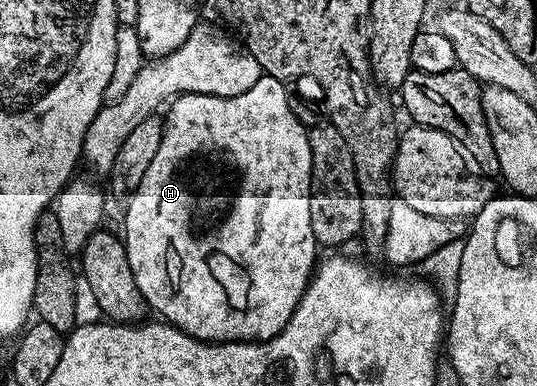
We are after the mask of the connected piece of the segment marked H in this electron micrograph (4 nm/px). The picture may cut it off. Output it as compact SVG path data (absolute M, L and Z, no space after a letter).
M261 74L259 81L247 89L247 93L239 93L235 97L219 97L218 95L178 95L176 99L168 104L163 115L163 137L159 141L159 149L155 152L155 157L151 160L149 171L143 173L143 181L128 196L129 205L125 209L125 231L123 238L127 249L127 261L131 261L131 273L135 273L135 285L139 285L139 293L143 293L145 302L149 304L154 312L158 311L160 318L164 322L173 324L183 333L195 337L204 343L266 343L268 339L273 339L291 321L291 313L299 305L303 293L309 288L309 280L313 278L314 270L319 262L319 244L315 233L311 229L311 201L309 200L309 186L311 185L311 145L309 144L309 133L306 124L300 123L287 107L287 93L285 83L282 80Z

